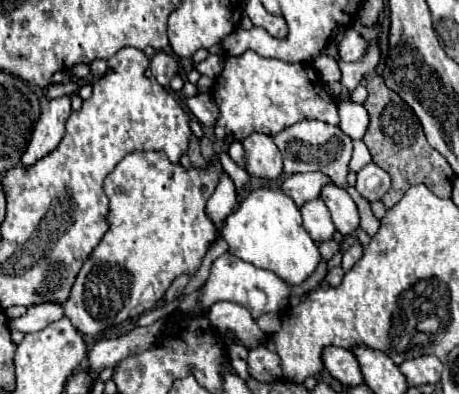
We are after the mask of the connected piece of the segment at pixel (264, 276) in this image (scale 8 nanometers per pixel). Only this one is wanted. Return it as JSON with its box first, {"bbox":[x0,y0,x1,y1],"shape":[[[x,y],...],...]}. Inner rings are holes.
{"bbox":[199,253,291,313],"shape":[[[225,253],[213,261],[211,273],[209,273],[209,279],[205,283],[205,289],[201,291],[199,303],[201,303],[201,307],[211,307],[217,301],[233,301],[233,303],[241,303],[241,305],[249,307],[249,291],[253,291],[253,289],[259,289],[267,295],[267,303],[261,311],[261,313],[267,313],[267,311],[281,311],[281,307],[287,305],[291,287],[285,281],[281,281],[279,277],[275,277],[271,271],[257,269],[255,265],[245,263],[245,261],[237,259],[235,255]]]}

